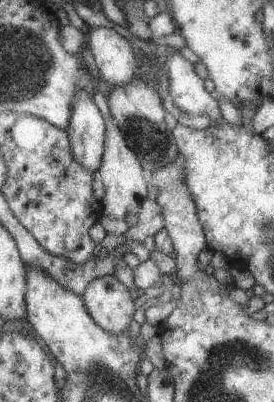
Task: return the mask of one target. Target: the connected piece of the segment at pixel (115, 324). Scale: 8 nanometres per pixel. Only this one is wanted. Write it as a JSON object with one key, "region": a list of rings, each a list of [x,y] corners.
{"region":[[[116,275],[99,277],[83,293],[85,307],[105,331],[121,335],[135,321],[135,296]]]}

